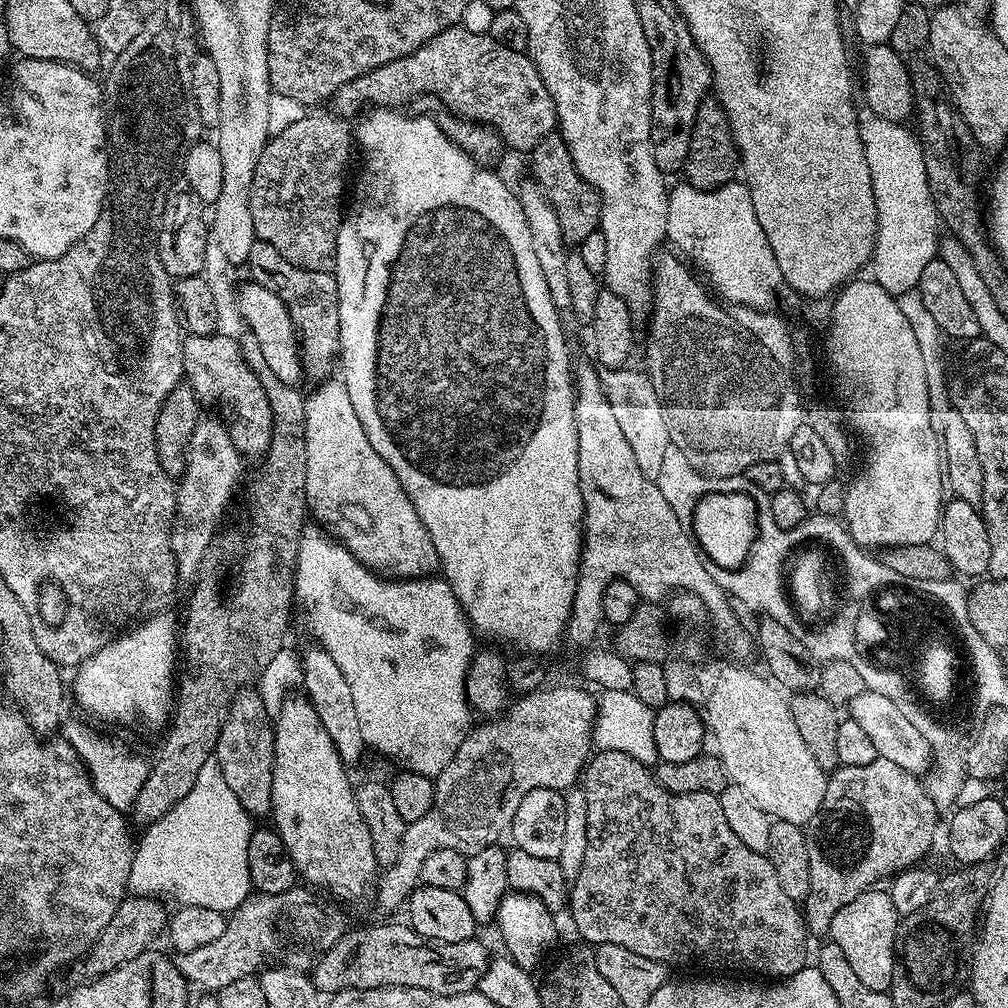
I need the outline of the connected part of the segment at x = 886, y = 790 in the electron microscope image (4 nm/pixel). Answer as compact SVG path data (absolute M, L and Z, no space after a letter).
M877 758L866 766L840 766L828 776L822 806L804 828L806 858L810 862L810 894L802 902L804 926L813 937L827 937L832 919L846 902L854 902L858 894L869 891L879 880L887 881L898 872L917 865L932 848L936 836L938 809L927 793L921 777L902 770L894 762Z

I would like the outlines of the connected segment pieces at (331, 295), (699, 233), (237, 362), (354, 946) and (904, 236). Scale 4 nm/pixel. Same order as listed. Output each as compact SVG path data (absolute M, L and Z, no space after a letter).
M257 240L250 246L247 271L252 271L251 279L257 284L266 286L282 298L290 318L294 322L300 350L304 361L304 371L309 377L324 378L334 368L340 350L340 323L338 322L338 286L332 272L311 272L294 266L270 246L270 242Z
M687 182L673 187L668 194L667 239L673 240L681 248L679 251L708 275L707 283L710 288L712 283L711 291L720 295L721 301L729 300L732 306L771 309L772 288L764 268L773 267L772 250L764 239L762 226L758 226L754 202L744 183L724 184L711 192L701 192Z
M220 335L183 337L180 353L184 359L184 380L187 387L194 390L196 399L205 405L228 404L229 410L232 411L232 441L240 451L241 457L263 458L268 455L272 437L270 398L266 398L262 382L258 382L258 376L254 374L254 370L250 370L246 358L242 358L239 339L235 335Z
M404 922L372 924L357 932L345 931L340 940L316 961L310 979L320 994L347 988L370 990L390 986L421 988L434 994L470 992L479 985L490 959L490 952L478 941L473 938L466 942L438 942L418 934Z
M867 108L858 115L859 138L864 146L867 165L870 167L871 188L874 190L876 208L876 244L872 248L872 257L868 268L871 279L884 290L895 296L912 291L919 285L923 267L935 259L938 254L938 235L936 224L938 215L928 188L923 149L918 136L905 125L888 122L873 115Z

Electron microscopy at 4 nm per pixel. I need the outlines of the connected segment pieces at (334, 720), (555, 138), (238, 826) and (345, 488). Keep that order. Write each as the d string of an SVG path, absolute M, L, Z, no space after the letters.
M312 646L308 653L300 656L300 675L303 695L307 696L308 701L314 706L326 734L330 734L334 750L338 750L345 766L358 763L364 752L366 753L366 745L362 738L362 725L358 722L358 714L354 707L354 697L342 670L338 670L334 658L330 658L326 649Z
M559 134L546 136L540 140L538 146L532 148L530 159L532 159L531 179L541 188L550 206L553 207L565 245L580 245L587 236L599 229L599 194L580 177L570 158L570 150L564 145L564 140Z
M215 759L206 762L202 770L198 770L198 779L182 802L172 807L164 817L154 824L143 829L144 837L139 837L132 853L132 866L128 879L128 892L137 896L164 898L169 896L177 900L177 905L206 906L210 910L218 910L231 914L244 900L247 900L253 891L250 878L250 838L254 831L253 817L249 816L242 802L226 786L226 778L222 778L222 770Z
M328 378L321 388L307 393L304 405L306 438L306 498L311 515L358 562L385 578L418 580L440 568L438 550L430 542L414 502L402 490L402 482L370 446L343 379Z

